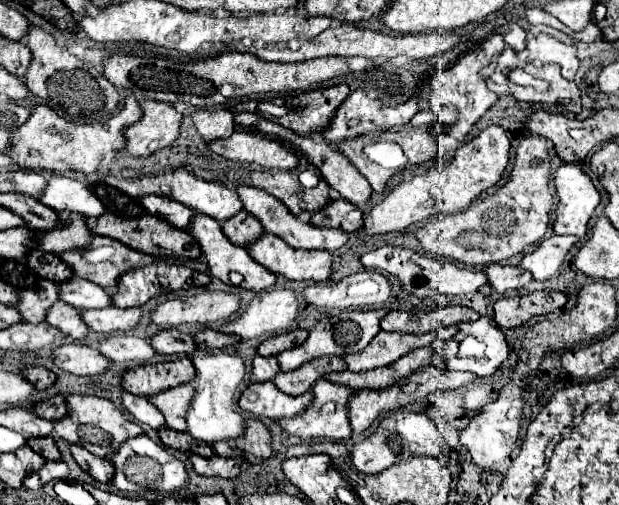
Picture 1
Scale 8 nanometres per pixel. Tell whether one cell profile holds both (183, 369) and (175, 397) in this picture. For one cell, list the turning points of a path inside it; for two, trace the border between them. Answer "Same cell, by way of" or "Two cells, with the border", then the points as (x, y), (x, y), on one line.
Two cells, with the border (149, 399), (152, 396), (155, 396), (156, 394), (165, 392), (166, 390), (170, 390), (170, 388), (177, 388), (182, 384), (190, 383)

